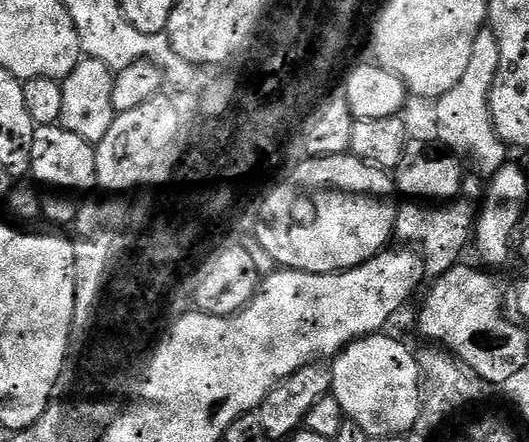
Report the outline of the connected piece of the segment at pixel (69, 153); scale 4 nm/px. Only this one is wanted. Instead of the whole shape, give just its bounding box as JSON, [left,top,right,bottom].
[30,124,96,225]

